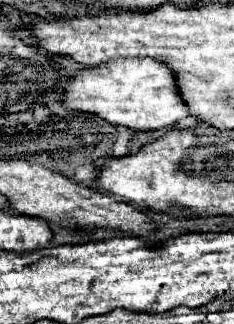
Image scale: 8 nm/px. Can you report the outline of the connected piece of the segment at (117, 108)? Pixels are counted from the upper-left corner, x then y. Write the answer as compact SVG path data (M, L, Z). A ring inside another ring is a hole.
M116 58L96 68L84 68L64 86L64 106L78 112L98 114L114 126L132 130L158 130L174 126L180 118L188 116L188 104L180 98L176 74L170 66L154 58Z

